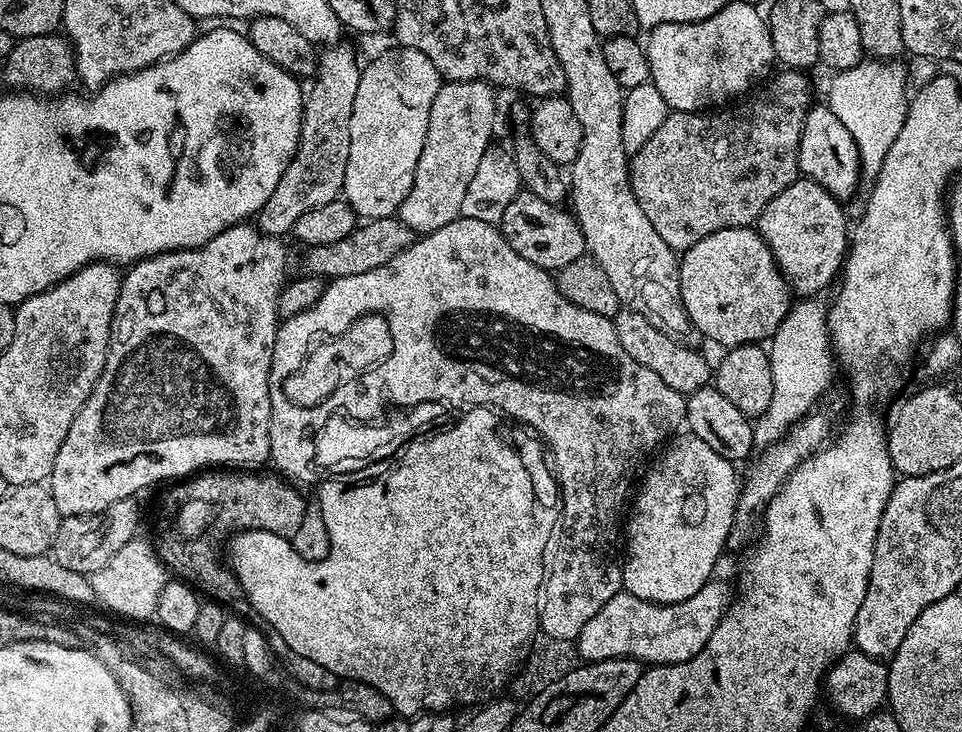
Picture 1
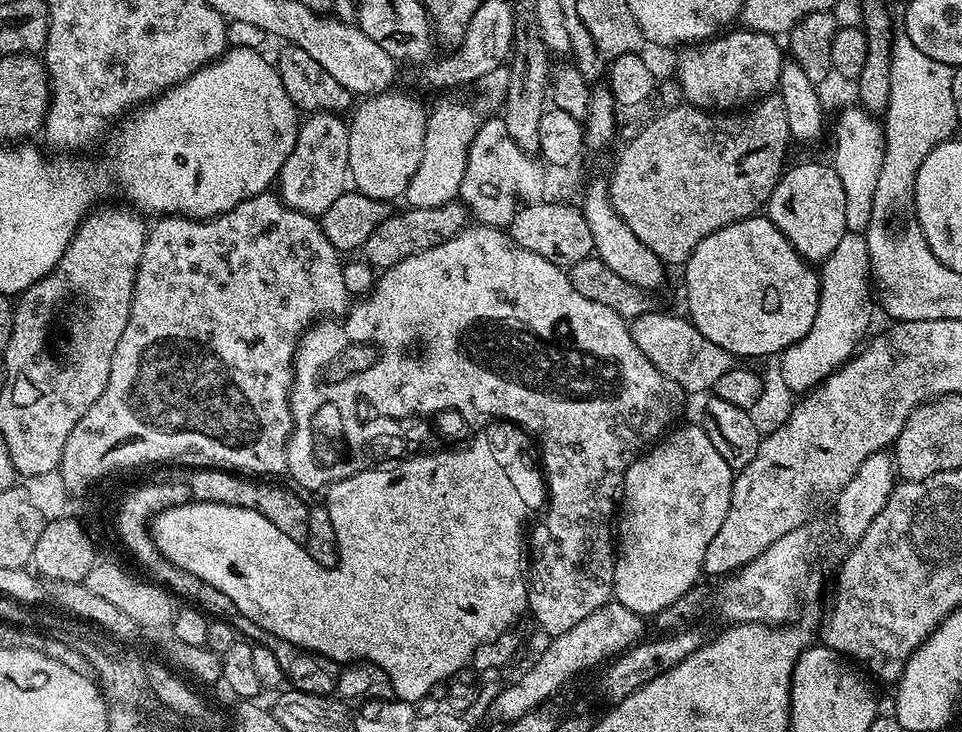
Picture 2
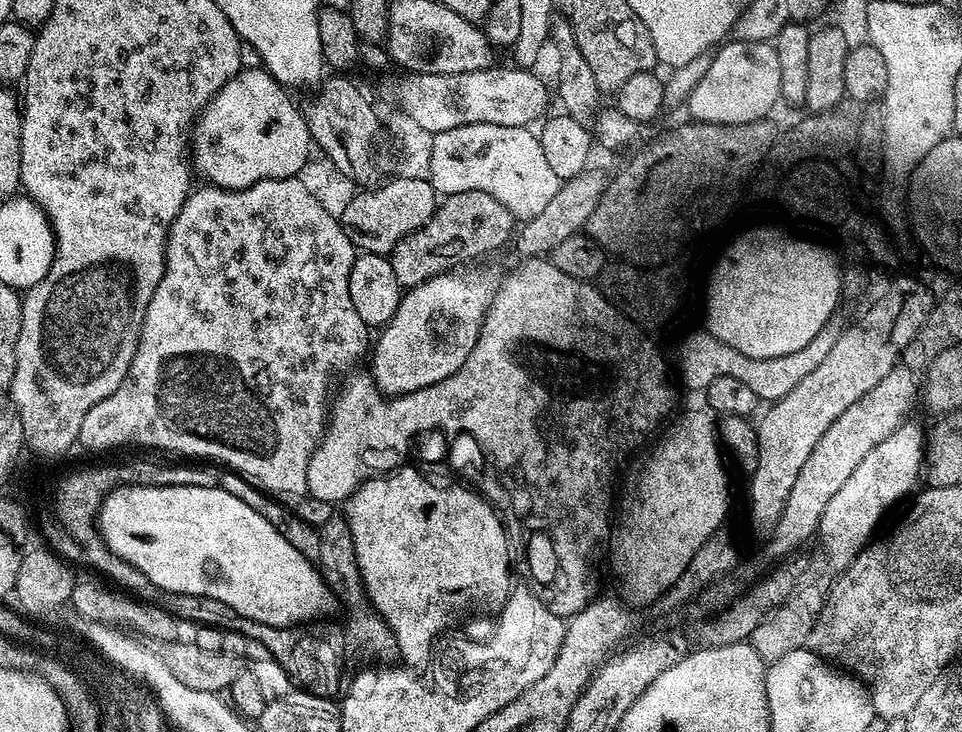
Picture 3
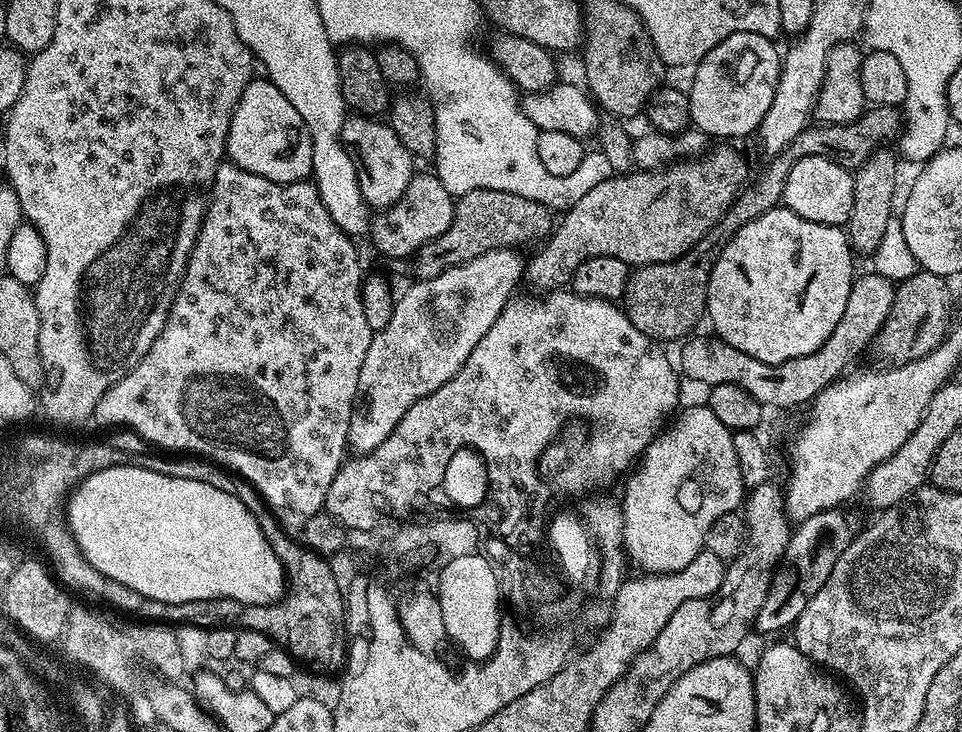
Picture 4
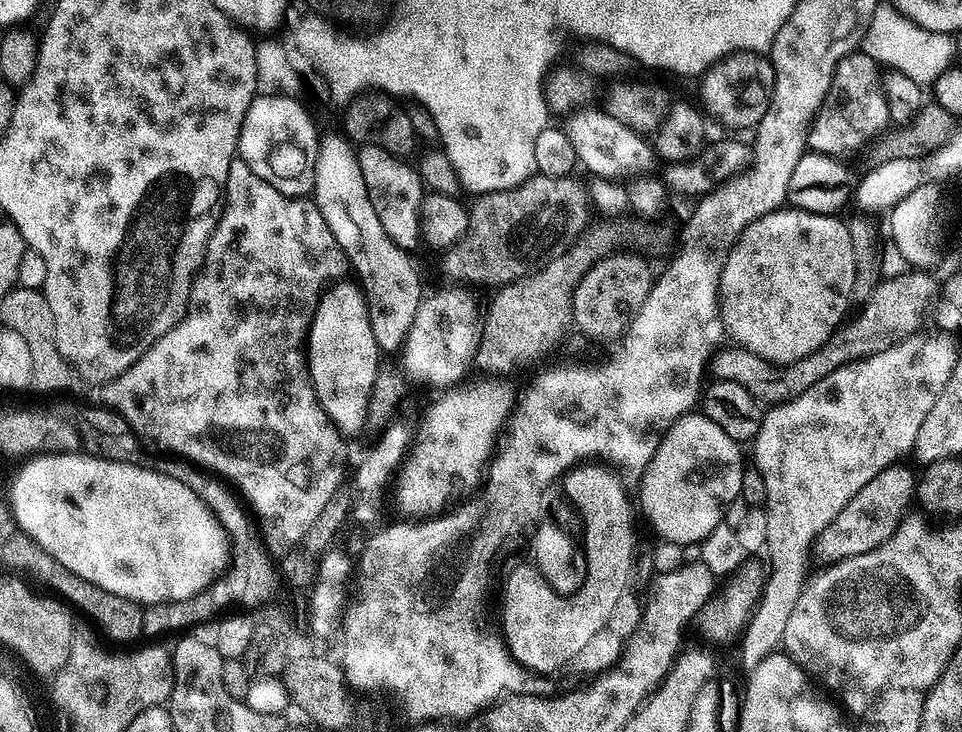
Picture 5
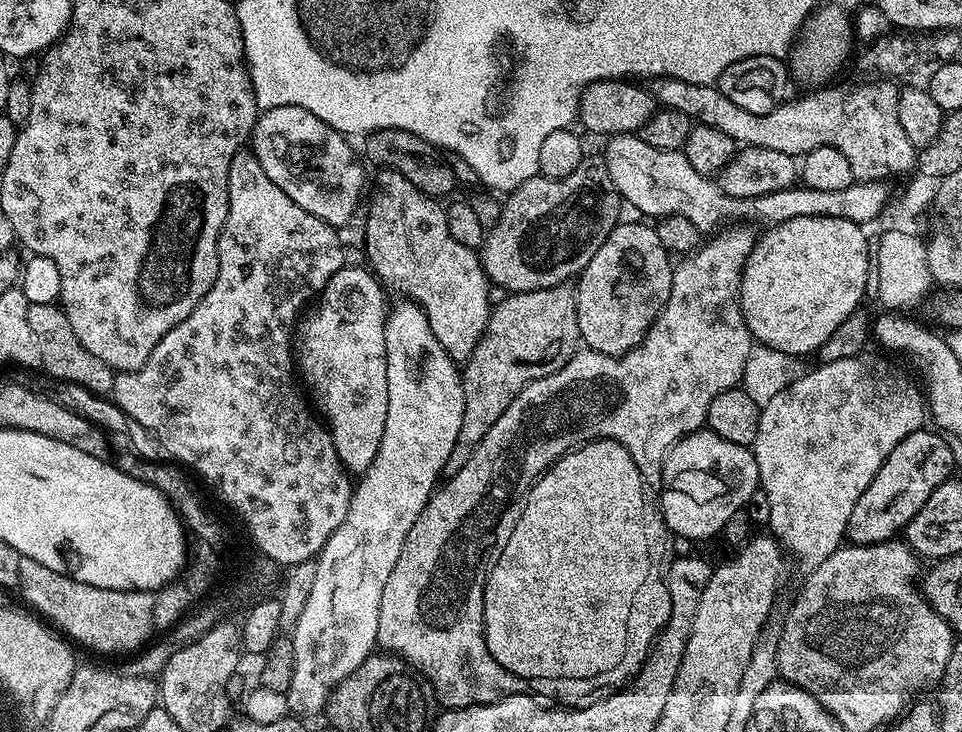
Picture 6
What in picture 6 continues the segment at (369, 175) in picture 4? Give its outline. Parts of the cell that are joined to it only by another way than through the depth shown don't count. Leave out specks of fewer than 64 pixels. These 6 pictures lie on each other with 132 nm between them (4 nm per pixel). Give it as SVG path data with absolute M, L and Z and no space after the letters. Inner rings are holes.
M389 168L375 174L376 185L373 188L371 185L370 195L366 200L368 217L364 220L364 252L368 255L367 267L389 293L401 292L401 297L411 300L424 311L430 322L430 330L434 330L434 338L438 338L438 342L448 351L451 360L467 361L468 355L484 337L490 315L490 281L480 265L477 249L462 246L462 242L458 242L450 234L448 214L445 205L439 199L422 194L422 190L414 186L414 182L402 178L402 174Z

